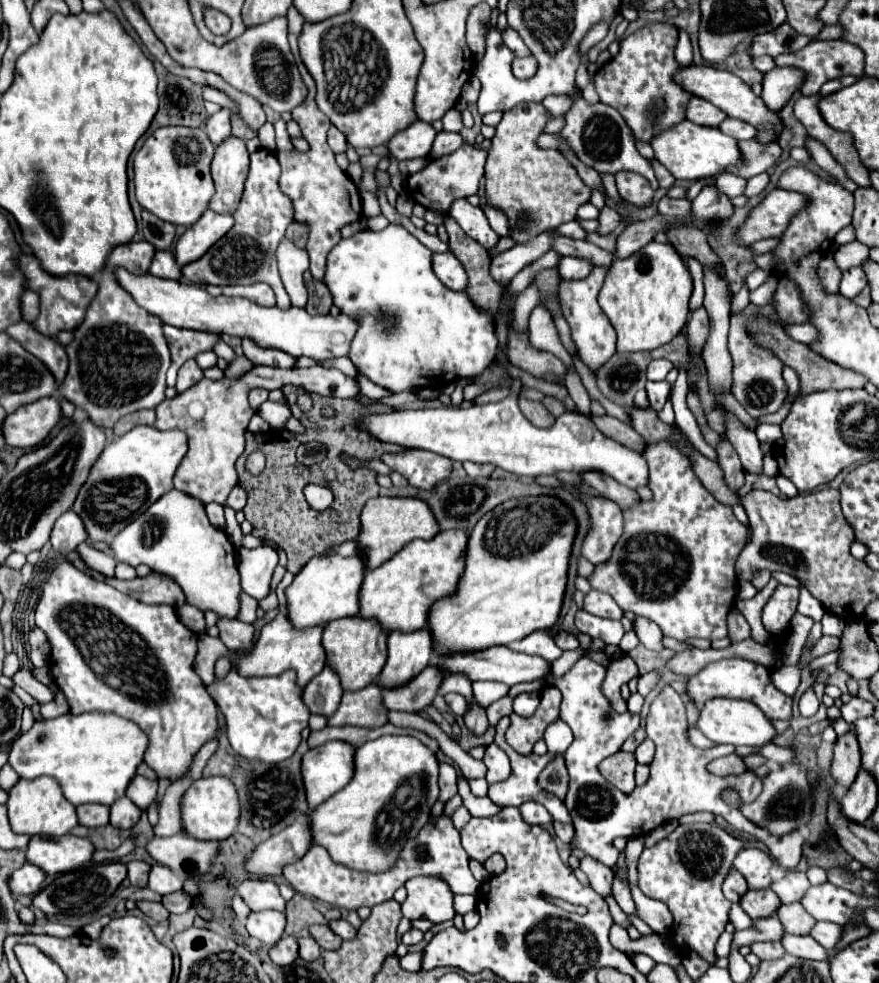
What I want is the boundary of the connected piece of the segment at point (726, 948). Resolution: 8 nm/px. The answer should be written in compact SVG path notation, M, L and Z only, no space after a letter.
M723 931L721 937L719 937L719 941L717 941L717 947L715 947L717 957L727 957L727 955L729 955L729 951L731 951L731 941L733 941L733 933Z

